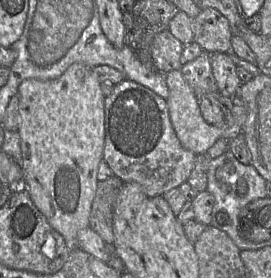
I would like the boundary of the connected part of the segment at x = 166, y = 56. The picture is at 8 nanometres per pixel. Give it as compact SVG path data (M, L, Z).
M168 30L158 33L152 42L151 53L156 70L168 73L181 70L181 55L185 45Z

